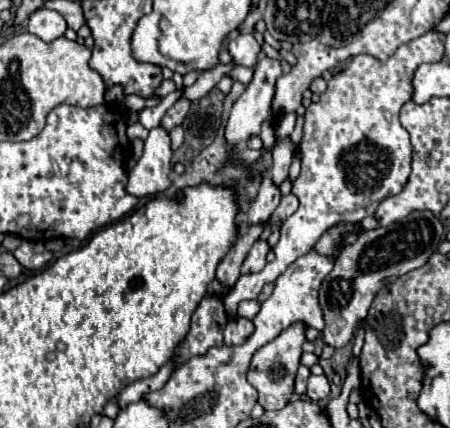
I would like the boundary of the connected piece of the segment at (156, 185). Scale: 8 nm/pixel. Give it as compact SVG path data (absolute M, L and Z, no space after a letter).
M155 127L145 139L145 151L137 165L129 171L127 193L149 197L169 189L171 185L171 143L167 131Z

